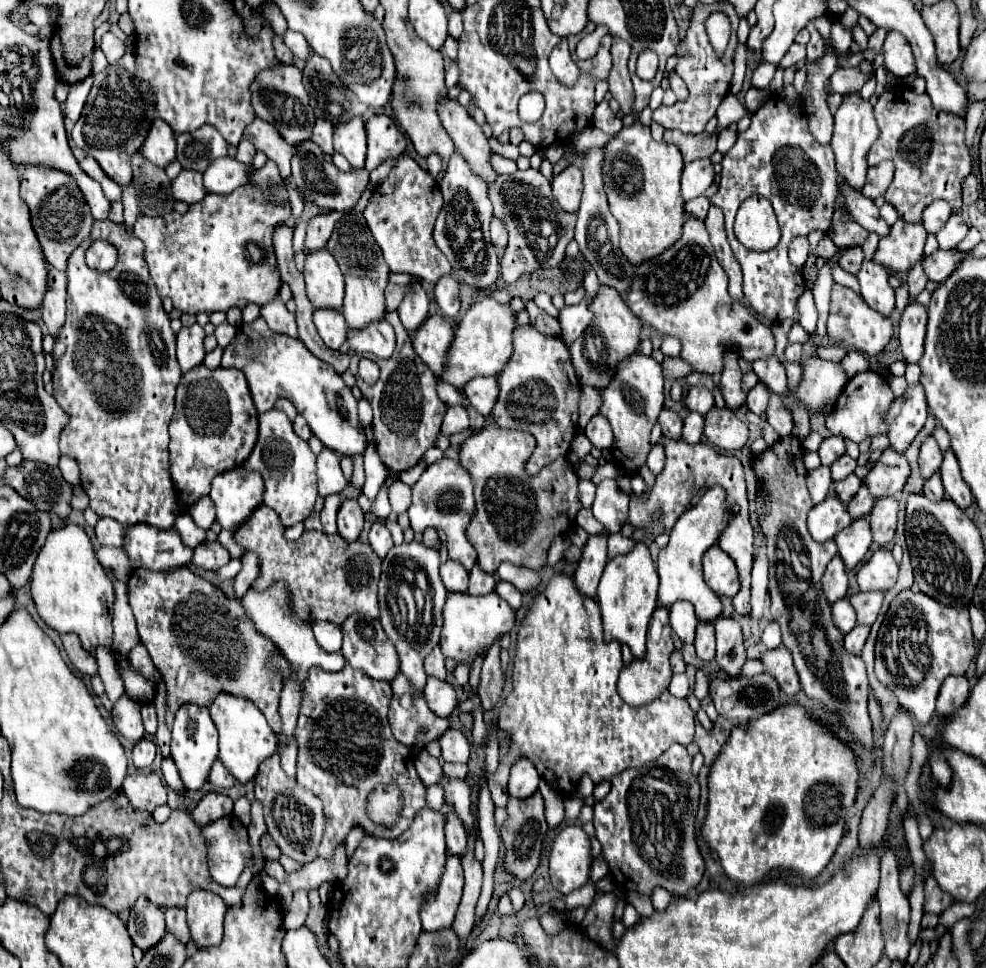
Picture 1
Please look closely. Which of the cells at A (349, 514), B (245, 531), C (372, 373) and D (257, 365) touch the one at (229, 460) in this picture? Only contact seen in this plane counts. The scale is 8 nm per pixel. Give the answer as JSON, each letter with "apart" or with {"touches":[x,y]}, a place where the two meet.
{"A":"apart","B":"apart","C":"apart","D":{"touches":[247,384]}}

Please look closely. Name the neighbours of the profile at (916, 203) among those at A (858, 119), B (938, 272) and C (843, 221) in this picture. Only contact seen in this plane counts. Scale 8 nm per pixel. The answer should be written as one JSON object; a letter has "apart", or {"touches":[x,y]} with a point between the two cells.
{"A":{"touches":[877,137]},"B":"apart","C":"apart"}

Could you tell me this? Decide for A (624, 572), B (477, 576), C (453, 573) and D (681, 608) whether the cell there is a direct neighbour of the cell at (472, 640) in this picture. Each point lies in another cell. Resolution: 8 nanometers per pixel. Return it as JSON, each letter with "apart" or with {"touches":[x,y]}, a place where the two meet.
{"A":"apart","B":{"touches":[479,593]},"C":{"touches":[457,591]},"D":"apart"}

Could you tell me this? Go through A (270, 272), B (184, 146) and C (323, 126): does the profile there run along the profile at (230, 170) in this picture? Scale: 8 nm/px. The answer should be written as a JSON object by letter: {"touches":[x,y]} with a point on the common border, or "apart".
{"A":{"touches":[226,194]},"B":{"touches":[213,160]},"C":"apart"}

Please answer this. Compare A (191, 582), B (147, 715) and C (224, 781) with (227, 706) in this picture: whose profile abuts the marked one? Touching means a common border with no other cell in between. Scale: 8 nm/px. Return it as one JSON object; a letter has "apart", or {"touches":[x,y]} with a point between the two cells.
{"A":{"touches":[251,702]},"B":"apart","C":{"touches":[227,768]}}

